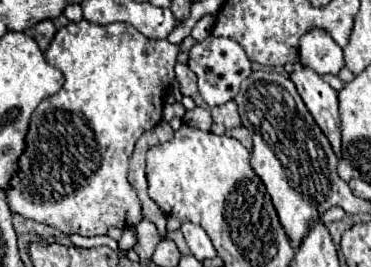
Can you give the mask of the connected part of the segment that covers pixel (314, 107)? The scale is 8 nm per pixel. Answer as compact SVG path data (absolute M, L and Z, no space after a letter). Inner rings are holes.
M303 67L289 75L295 83L301 99L305 101L315 123L329 139L333 151L341 151L341 127L339 127L339 105L337 91L325 83L313 69Z

